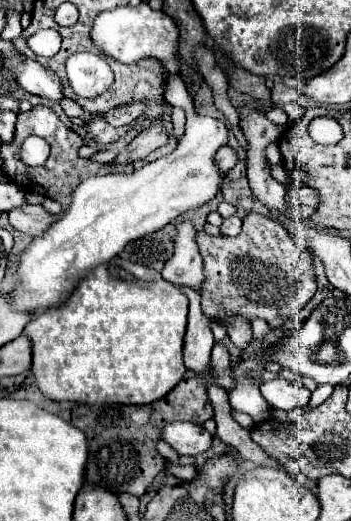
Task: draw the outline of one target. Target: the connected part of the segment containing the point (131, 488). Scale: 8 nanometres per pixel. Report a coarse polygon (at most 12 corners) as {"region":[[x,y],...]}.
{"region":[[191,370],[145,406],[77,404],[85,478],[141,498],[165,470],[161,428],[213,418]]}

